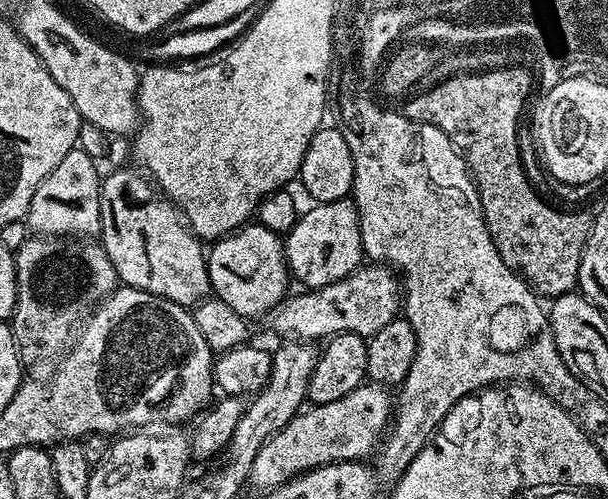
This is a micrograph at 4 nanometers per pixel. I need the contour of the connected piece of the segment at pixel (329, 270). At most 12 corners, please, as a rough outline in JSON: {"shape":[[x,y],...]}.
{"shape":[[352,197],[318,202],[284,235],[302,287],[335,284],[363,262]]}

